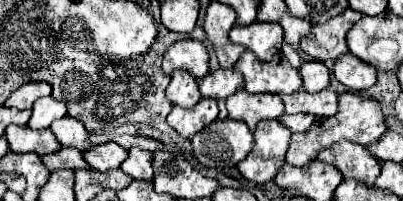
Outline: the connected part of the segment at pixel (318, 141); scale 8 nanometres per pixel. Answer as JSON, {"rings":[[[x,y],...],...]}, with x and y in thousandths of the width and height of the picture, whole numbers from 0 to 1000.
{"rings":[[[861,453],[861,463],[841,473],[836,572],[806,582],[806,592],[782,592],[782,612],[767,652],[722,672],[722,711],[712,741],[712,801],[722,821],[757,821],[772,791],[782,791],[797,741],[806,741],[806,731],[816,731],[846,692],[866,692],[866,701],[891,711],[891,721],[916,721],[916,711],[935,701],[955,652],[960,652],[960,632],[955,632],[955,582],[950,582],[940,502]]]}

